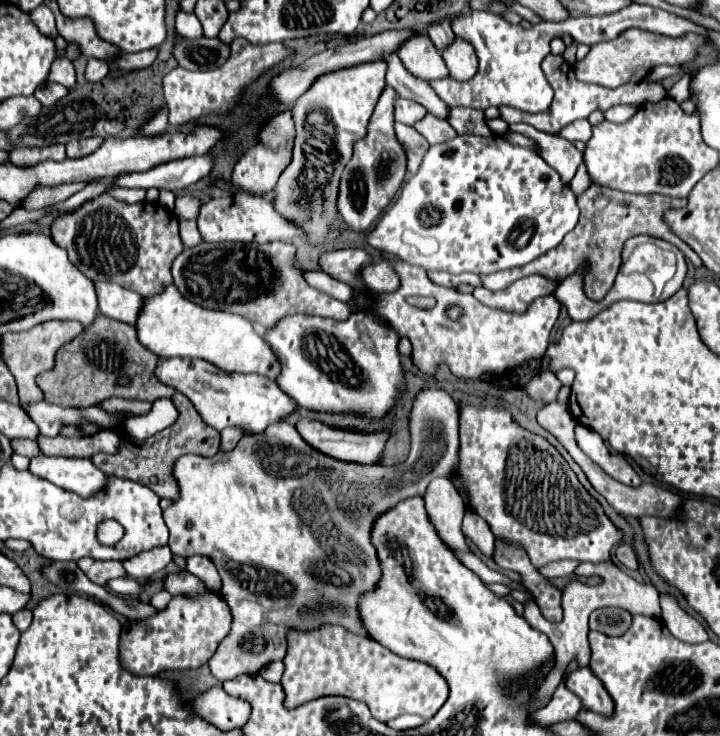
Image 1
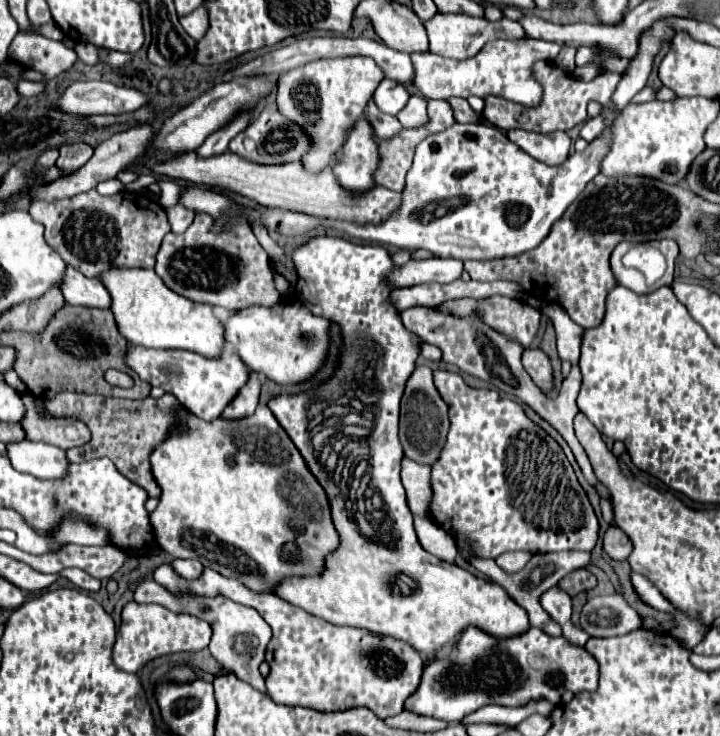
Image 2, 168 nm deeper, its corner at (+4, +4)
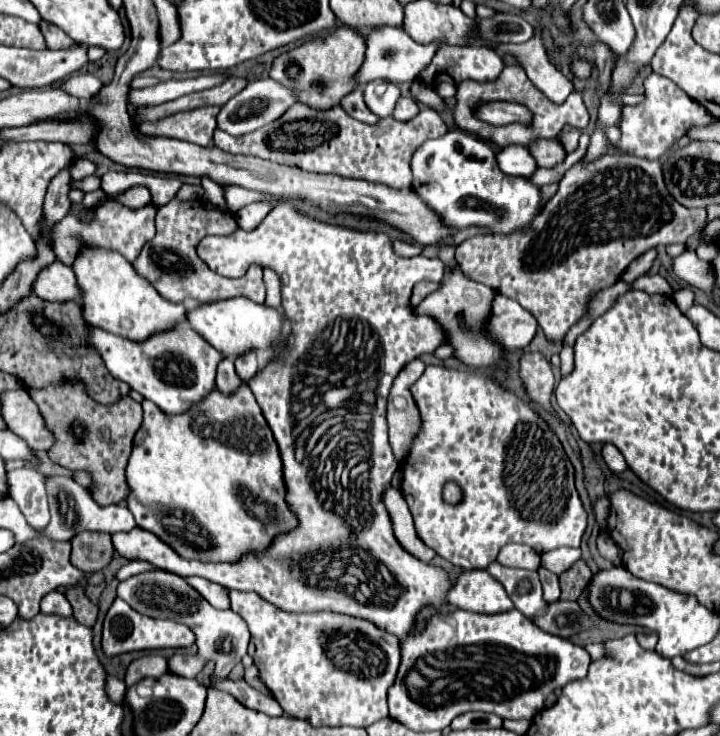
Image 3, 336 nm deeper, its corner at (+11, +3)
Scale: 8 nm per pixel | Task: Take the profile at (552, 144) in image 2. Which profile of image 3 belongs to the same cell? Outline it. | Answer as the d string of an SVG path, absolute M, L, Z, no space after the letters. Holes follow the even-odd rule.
M507 145L497 153L497 163L509 175L533 175L537 171L537 161L525 145Z

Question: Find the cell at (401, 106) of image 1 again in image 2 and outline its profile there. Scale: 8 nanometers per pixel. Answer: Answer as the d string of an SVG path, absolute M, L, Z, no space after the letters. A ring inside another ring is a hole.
M384 78L378 84L378 88L376 88L374 96L372 96L372 100L376 102L376 106L382 112L392 114L392 116L396 116L406 106L408 98L410 98L408 90L402 84L396 84L394 80L388 80L388 78Z

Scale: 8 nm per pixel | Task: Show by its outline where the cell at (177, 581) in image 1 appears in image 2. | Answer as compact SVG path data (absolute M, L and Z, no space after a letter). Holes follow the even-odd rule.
M162 564L154 570L154 580L166 586L172 594L196 592L200 596L226 596L238 604L256 608L272 628L272 660L266 660L270 664L266 688L276 704L316 708L318 712L340 712L364 706L384 720L400 714L404 700L420 684L424 660L414 648L410 648L410 644L404 644L404 640L376 636L364 628L330 624L270 592L254 592L240 584L240 580L226 578L210 568L204 568L200 580L190 582L180 578L168 564Z

